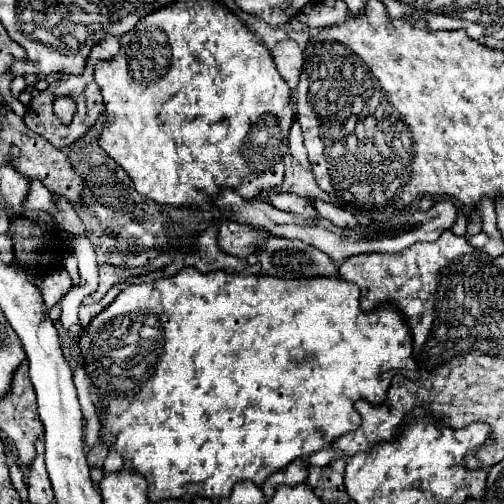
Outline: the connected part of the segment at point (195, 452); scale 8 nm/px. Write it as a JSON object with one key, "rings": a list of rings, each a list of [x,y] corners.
{"rings":[[[184,268],[184,270],[180,270],[180,272],[178,272],[176,276],[172,276],[172,278],[162,278],[162,280],[150,282],[150,284],[132,284],[132,286],[128,286],[128,288],[126,288],[126,290],[124,290],[102,314],[98,314],[98,316],[92,320],[90,328],[86,328],[86,330],[82,332],[78,350],[80,350],[82,358],[84,358],[84,366],[86,366],[86,372],[88,372],[90,380],[92,380],[92,384],[98,384],[100,392],[112,392],[112,396],[110,396],[110,400],[108,400],[108,408],[106,408],[106,410],[108,410],[108,412],[106,412],[108,416],[104,416],[104,420],[102,420],[102,434],[112,432],[112,434],[118,436],[118,440],[116,440],[116,444],[112,446],[112,450],[118,450],[118,454],[120,454],[124,460],[130,460],[130,462],[132,462],[132,466],[134,466],[136,472],[140,472],[142,476],[148,478],[148,484],[150,484],[150,486],[148,486],[148,498],[150,498],[152,502],[170,500],[170,498],[190,500],[190,498],[194,498],[194,496],[202,496],[202,498],[222,498],[222,496],[228,496],[228,494],[232,492],[232,486],[234,486],[236,482],[240,482],[240,480],[252,480],[254,484],[260,486],[272,472],[278,472],[280,468],[284,468],[284,466],[290,464],[292,460],[296,460],[296,458],[306,458],[306,456],[310,456],[310,454],[322,450],[324,446],[330,446],[330,444],[332,444],[336,438],[340,438],[342,434],[356,430],[356,428],[360,426],[362,418],[360,418],[360,414],[356,412],[354,402],[366,400],[366,402],[372,402],[372,404],[382,404],[382,402],[386,400],[386,392],[388,392],[388,388],[390,388],[392,376],[394,376],[396,372],[400,372],[400,368],[406,368],[406,366],[409,369],[416,368],[414,359],[410,357],[412,356],[412,332],[410,332],[408,324],[404,324],[404,316],[400,316],[400,312],[396,312],[396,308],[392,308],[392,304],[380,304],[380,308],[374,308],[372,312],[362,312],[362,310],[360,310],[360,304],[358,304],[358,288],[356,288],[356,284],[348,284],[348,282],[342,280],[342,278],[326,278],[326,276],[300,278],[300,280],[280,280],[280,278],[272,278],[272,276],[268,276],[268,274],[264,274],[264,276],[262,276],[262,274],[258,274],[258,276],[254,276],[254,274],[228,274],[228,272],[224,272],[224,270],[202,274],[202,272],[198,272],[196,268]]]}

